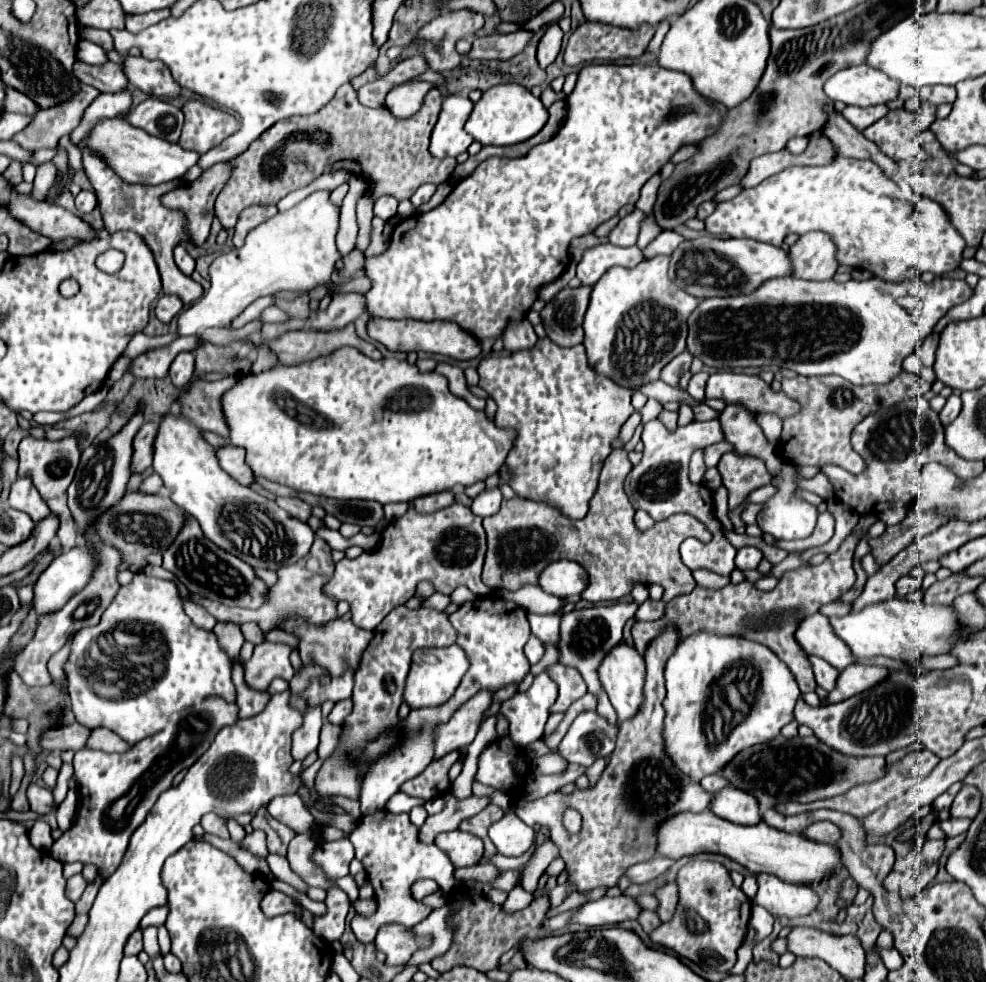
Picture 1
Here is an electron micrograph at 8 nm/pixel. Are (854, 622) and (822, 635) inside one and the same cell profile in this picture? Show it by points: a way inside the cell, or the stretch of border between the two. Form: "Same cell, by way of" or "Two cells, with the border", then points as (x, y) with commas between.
Two cells, with the border (828, 618), (829, 627), (833, 628), (833, 633), (836, 636), (838, 636), (838, 638), (841, 638), (847, 644), (849, 651), (855, 657)

